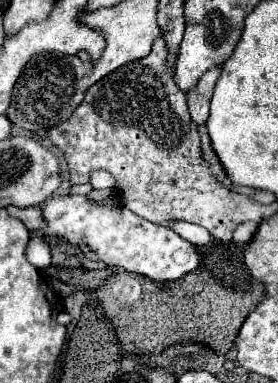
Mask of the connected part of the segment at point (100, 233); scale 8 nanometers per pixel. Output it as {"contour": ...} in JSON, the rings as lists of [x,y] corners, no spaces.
{"contour":[[[64,194],[52,196],[42,206],[42,216],[46,220],[46,228],[30,232],[26,246],[26,258],[38,270],[48,268],[52,262],[52,246],[48,244],[48,238],[64,239],[72,246],[88,246],[108,266],[148,276],[154,282],[178,280],[200,266],[200,254],[194,242],[178,236],[166,226],[136,216],[124,206],[106,206],[88,196]]]}

